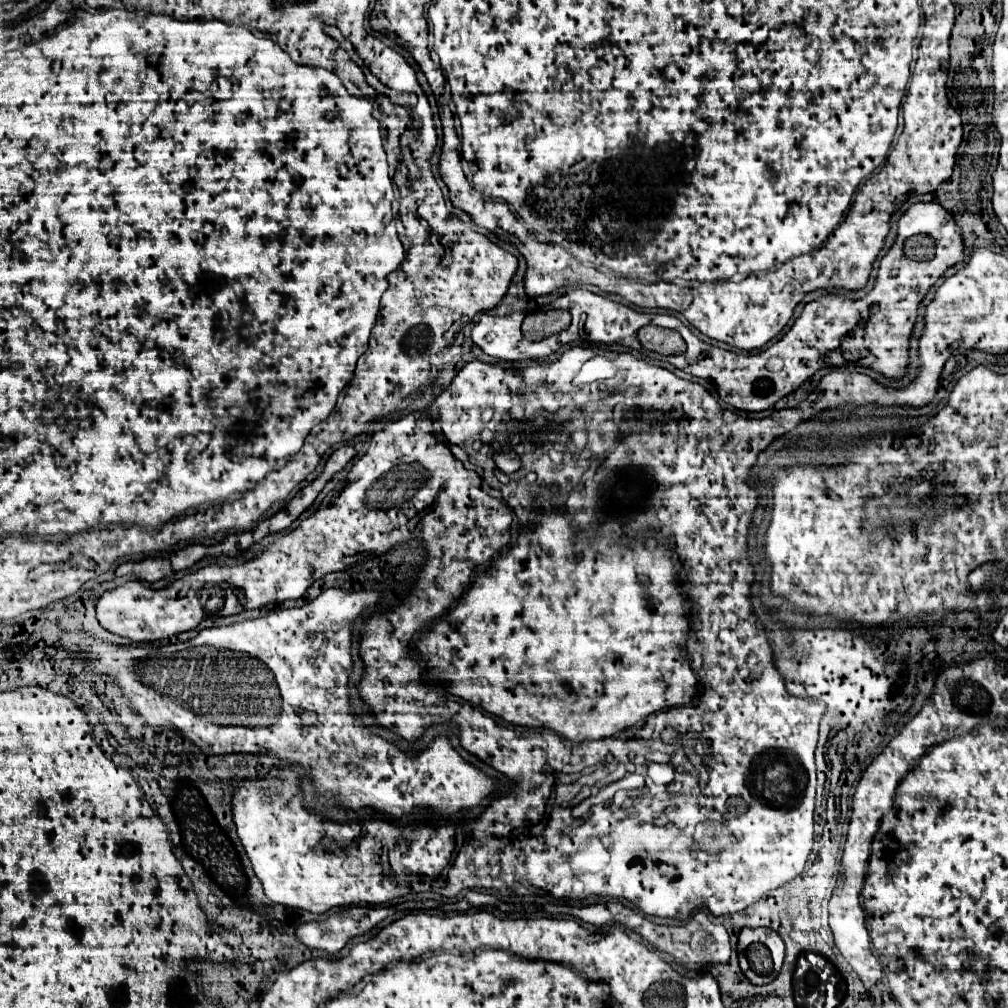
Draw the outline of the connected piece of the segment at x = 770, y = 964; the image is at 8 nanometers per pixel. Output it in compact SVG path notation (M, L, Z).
M746 927L738 935L738 957L748 981L754 985L766 985L780 973L784 961L784 941L768 927Z

